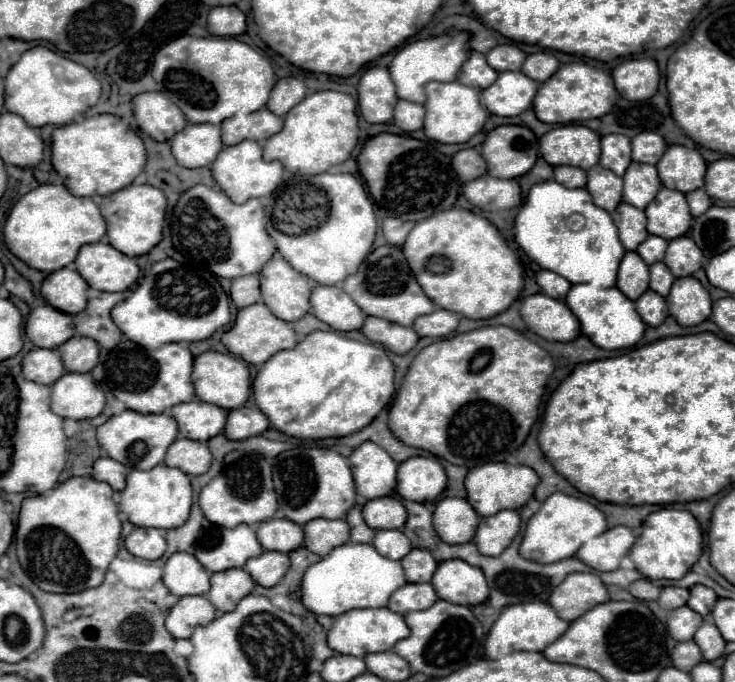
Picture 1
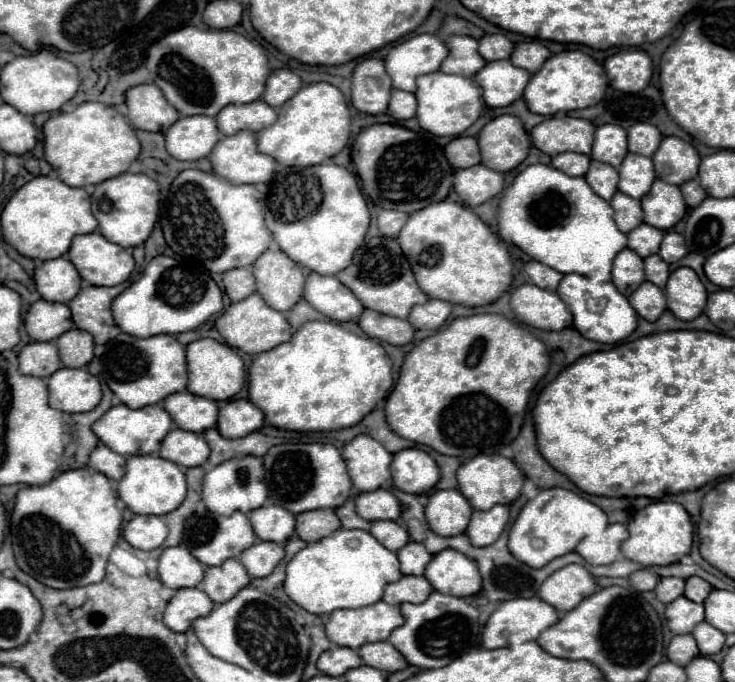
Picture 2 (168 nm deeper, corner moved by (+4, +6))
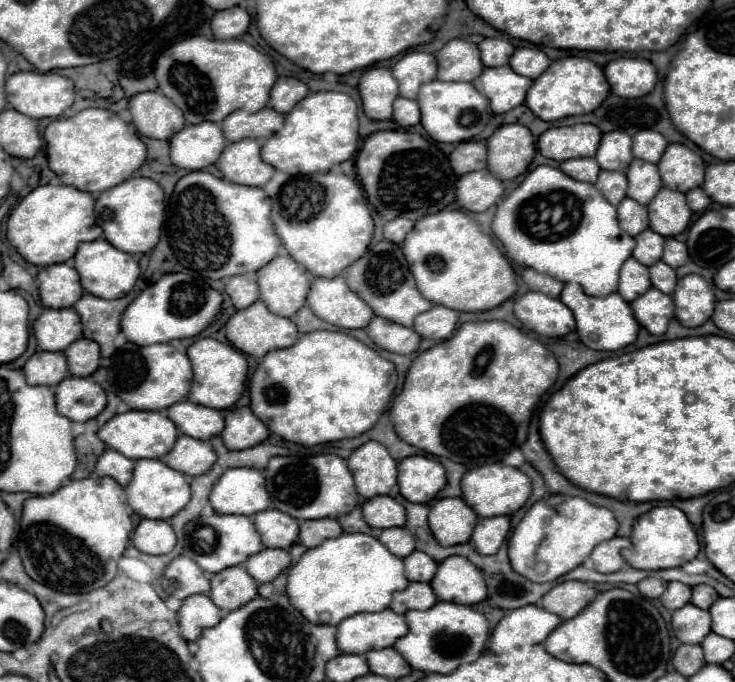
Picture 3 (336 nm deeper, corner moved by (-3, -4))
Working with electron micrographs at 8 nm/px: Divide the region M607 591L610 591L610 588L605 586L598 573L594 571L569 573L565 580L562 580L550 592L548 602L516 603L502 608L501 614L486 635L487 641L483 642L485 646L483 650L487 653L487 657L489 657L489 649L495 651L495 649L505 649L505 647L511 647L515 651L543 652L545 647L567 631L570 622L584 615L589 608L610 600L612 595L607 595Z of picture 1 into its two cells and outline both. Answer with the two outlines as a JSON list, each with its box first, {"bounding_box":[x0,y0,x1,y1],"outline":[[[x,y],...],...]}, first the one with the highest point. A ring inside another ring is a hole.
[{"bounding_box":[549,572,612,622],"outline":[[[574,572],[569,573],[557,587],[550,592],[549,606],[566,622],[572,622],[589,611],[589,608],[610,600],[612,595],[598,573]]]},{"bounding_box":[483,602,570,657],"outline":[[[548,602],[516,603],[513,606],[502,608],[501,614],[486,635],[487,641],[483,642],[485,646],[483,650],[487,653],[487,657],[489,657],[489,649],[495,651],[495,649],[505,649],[505,647],[511,647],[515,651],[543,652],[545,647],[567,631],[569,625],[570,622],[561,619]]]}]

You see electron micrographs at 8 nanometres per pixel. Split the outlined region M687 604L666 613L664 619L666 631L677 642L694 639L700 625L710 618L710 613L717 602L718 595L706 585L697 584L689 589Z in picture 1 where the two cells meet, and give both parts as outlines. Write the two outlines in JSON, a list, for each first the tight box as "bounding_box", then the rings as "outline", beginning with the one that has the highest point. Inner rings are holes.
[{"bounding_box":[687,584,718,619],"outline":[[[697,584],[689,589],[690,597],[687,601],[688,607],[697,611],[701,617],[709,619],[710,613],[717,602],[718,595],[713,589],[706,585]]]},{"bounding_box":[664,604,706,642],"outline":[[[686,604],[666,613],[666,617],[669,617],[667,621],[664,619],[666,631],[677,642],[694,639],[697,629],[706,620]]]}]

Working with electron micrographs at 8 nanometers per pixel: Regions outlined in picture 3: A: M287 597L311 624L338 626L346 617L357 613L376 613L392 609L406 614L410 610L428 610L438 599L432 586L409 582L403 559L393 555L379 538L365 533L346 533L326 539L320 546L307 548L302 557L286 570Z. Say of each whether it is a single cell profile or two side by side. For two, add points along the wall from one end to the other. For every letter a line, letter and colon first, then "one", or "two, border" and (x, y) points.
A: two, border (409, 582), (391, 597), (389, 608)

